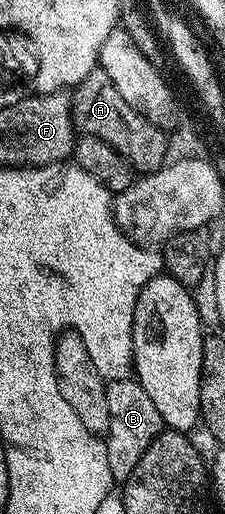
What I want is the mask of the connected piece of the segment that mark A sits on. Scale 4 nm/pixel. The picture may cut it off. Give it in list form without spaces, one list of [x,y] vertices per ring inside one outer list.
[[[99,66],[93,68],[90,74],[86,74],[86,78],[75,89],[71,101],[72,122],[77,133],[102,138],[102,142],[114,146],[114,150],[118,150],[118,154],[122,154],[122,158],[127,160],[137,173],[147,174],[164,167],[169,155],[169,137],[165,129],[159,124],[153,124],[135,108],[130,107],[126,98],[122,98],[122,94],[114,90],[108,75]]]

